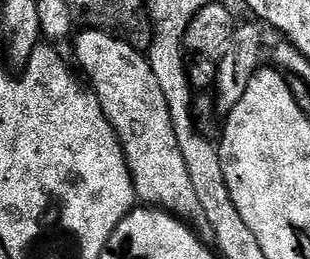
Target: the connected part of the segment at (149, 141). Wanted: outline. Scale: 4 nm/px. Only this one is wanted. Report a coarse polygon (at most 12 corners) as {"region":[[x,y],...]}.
{"region":[[87,28],[74,63],[136,197],[184,222],[197,186],[146,55]]}

